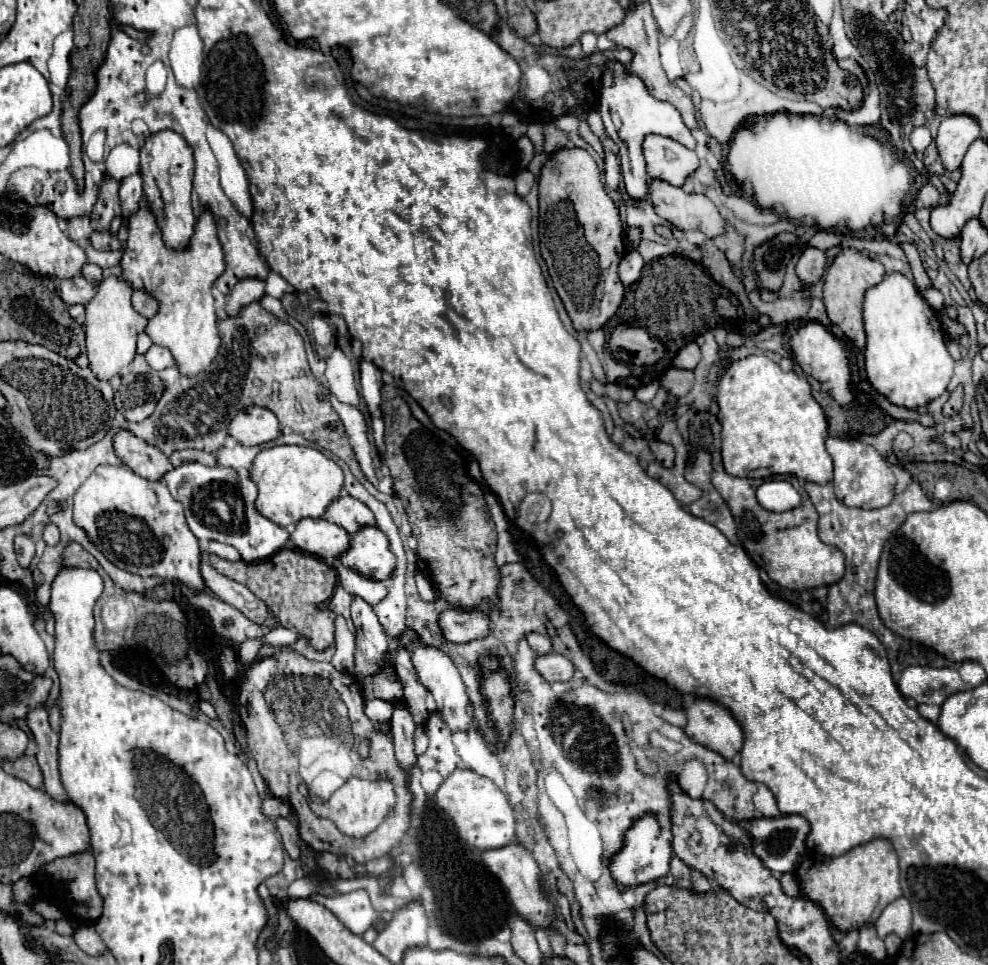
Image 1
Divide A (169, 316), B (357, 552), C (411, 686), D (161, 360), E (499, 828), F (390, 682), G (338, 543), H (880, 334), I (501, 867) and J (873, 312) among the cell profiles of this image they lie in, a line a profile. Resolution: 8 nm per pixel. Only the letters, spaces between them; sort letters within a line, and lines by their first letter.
A
B
C
D
E
F
G
H J
I

